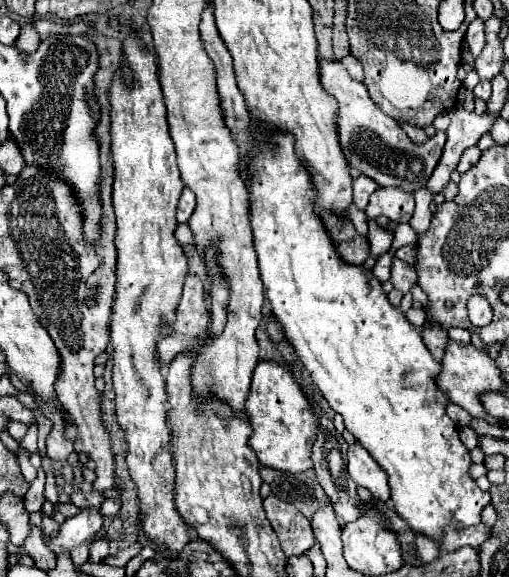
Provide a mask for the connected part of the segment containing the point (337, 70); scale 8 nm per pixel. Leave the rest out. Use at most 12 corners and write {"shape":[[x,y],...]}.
{"shape":[[339,60],[319,80],[339,102],[337,136],[351,168],[415,192],[445,146],[413,144]]}

